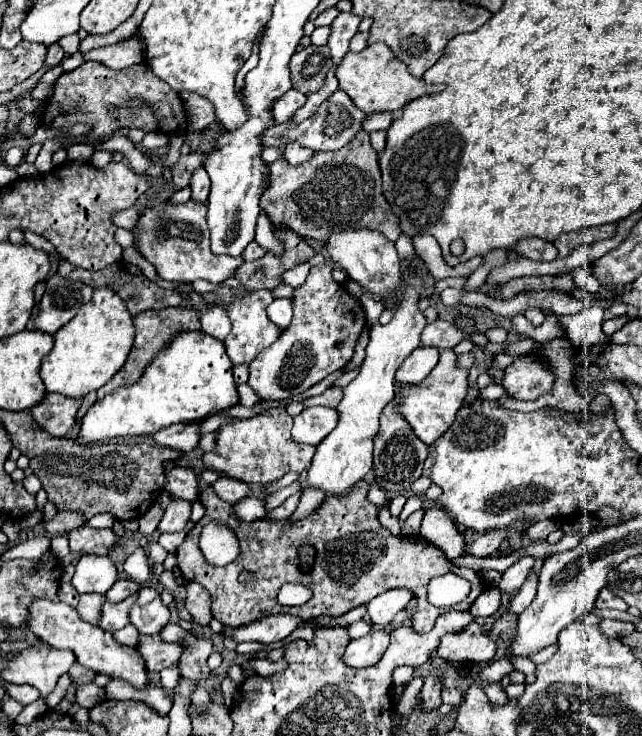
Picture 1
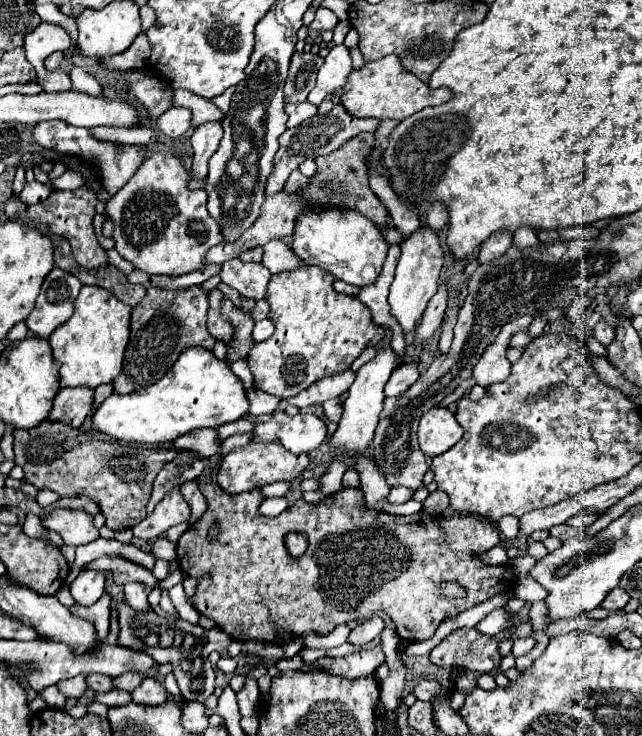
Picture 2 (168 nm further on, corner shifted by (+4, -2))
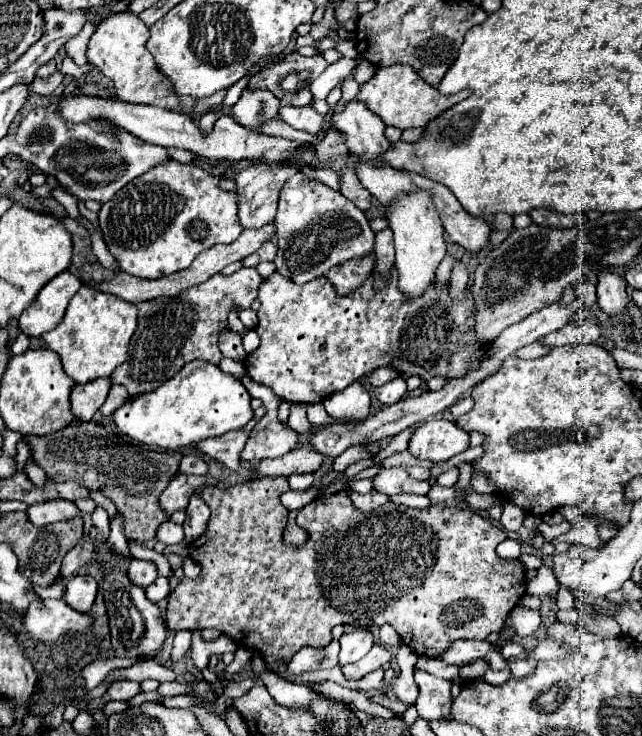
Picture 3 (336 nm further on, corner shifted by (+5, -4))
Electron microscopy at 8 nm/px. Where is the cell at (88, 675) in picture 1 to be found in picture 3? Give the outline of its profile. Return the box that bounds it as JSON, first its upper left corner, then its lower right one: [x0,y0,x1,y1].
[108,681,140,701]

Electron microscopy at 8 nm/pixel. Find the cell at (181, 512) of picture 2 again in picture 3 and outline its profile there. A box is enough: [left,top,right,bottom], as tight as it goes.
[160,473,206,515]

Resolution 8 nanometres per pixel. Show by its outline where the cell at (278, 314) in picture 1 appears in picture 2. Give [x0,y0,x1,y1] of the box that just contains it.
[253,317,275,341]

